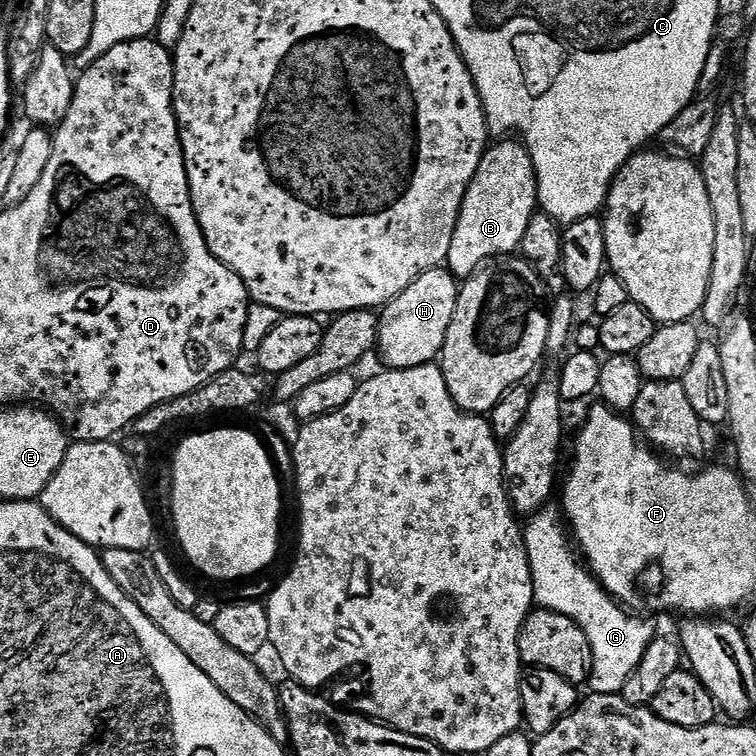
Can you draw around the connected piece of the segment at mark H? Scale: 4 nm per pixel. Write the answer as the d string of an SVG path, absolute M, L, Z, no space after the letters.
M441 266L423 272L402 294L384 305L379 313L378 356L380 352L388 368L413 368L433 363L439 357L444 351L446 330L450 330L459 293L457 277Z

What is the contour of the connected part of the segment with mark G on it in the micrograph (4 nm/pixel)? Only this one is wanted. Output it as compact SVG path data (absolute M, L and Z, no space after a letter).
M552 506L541 508L527 521L523 529L526 554L530 558L530 574L534 582L536 604L541 608L554 610L558 614L566 614L566 618L578 622L586 638L590 638L591 691L598 696L615 696L623 693L630 674L634 674L650 642L658 635L658 628L648 621L651 619L633 614L612 599L610 593L582 563L577 549L570 543L565 525L559 524L559 520L562 520L561 513L557 509L556 512Z

